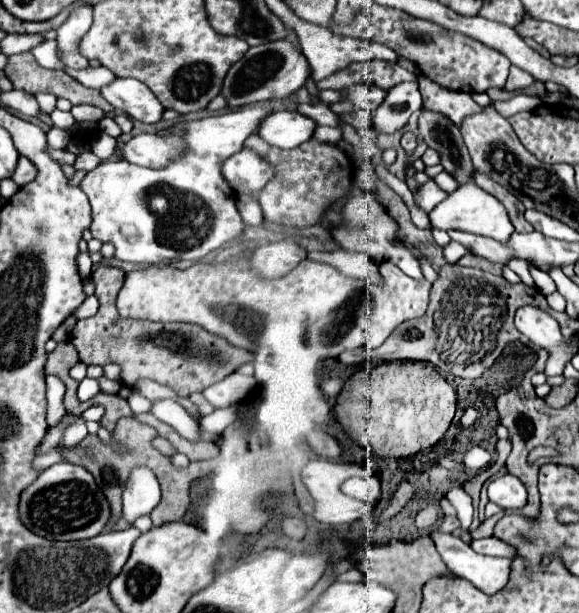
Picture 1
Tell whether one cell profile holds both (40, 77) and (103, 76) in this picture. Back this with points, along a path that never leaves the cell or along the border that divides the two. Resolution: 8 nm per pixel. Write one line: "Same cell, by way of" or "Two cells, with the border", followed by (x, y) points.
Two cells, with the border (64, 70), (71, 77), (74, 77), (74, 80), (79, 81), (79, 83), (86, 85), (88, 88), (100, 90)

